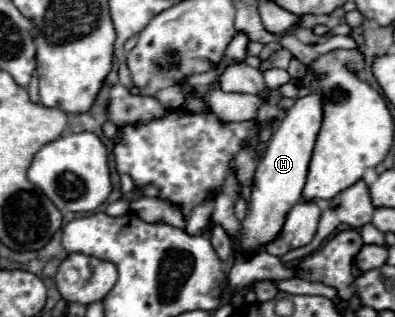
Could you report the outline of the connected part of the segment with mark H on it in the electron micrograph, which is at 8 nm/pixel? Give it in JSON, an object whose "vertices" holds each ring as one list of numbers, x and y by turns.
{"vertices":[[309,93,305,97,299,97,295,105,287,111,285,119,279,123,277,131,271,135,271,141,257,165,253,189,251,189,251,203,247,217,243,219,243,233,241,233,241,251,257,251,269,241,273,241,285,223,287,211,301,199,301,191,305,187,307,169,313,153,313,145,317,139,317,133,321,129,323,119,323,103,321,93]]}

